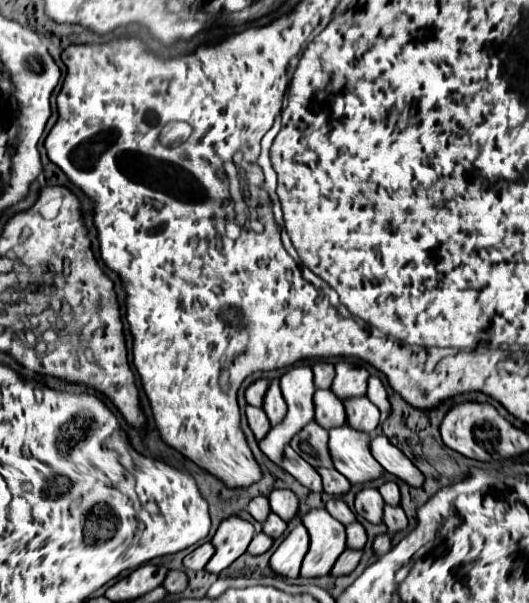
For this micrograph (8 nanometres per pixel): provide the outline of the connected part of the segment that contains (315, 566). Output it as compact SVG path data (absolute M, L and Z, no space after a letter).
M310 509L302 517L302 525L308 529L310 547L302 561L300 577L328 575L338 553L346 549L346 533L340 521L334 521L326 509Z

